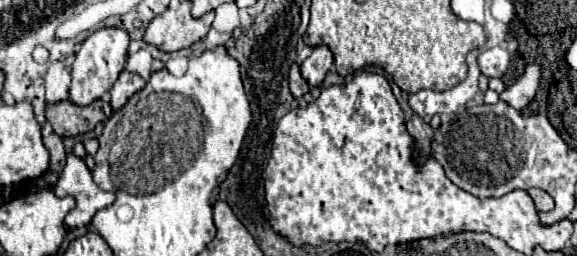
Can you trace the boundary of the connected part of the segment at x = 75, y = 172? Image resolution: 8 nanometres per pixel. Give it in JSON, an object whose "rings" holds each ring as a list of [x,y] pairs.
{"rings":[[[68,155],[66,167],[60,173],[60,179],[54,187],[58,197],[72,195],[76,199],[76,207],[66,215],[68,227],[86,227],[94,213],[112,205],[116,195],[112,191],[102,191],[94,179],[90,169],[86,167],[84,159],[76,155]]]}

